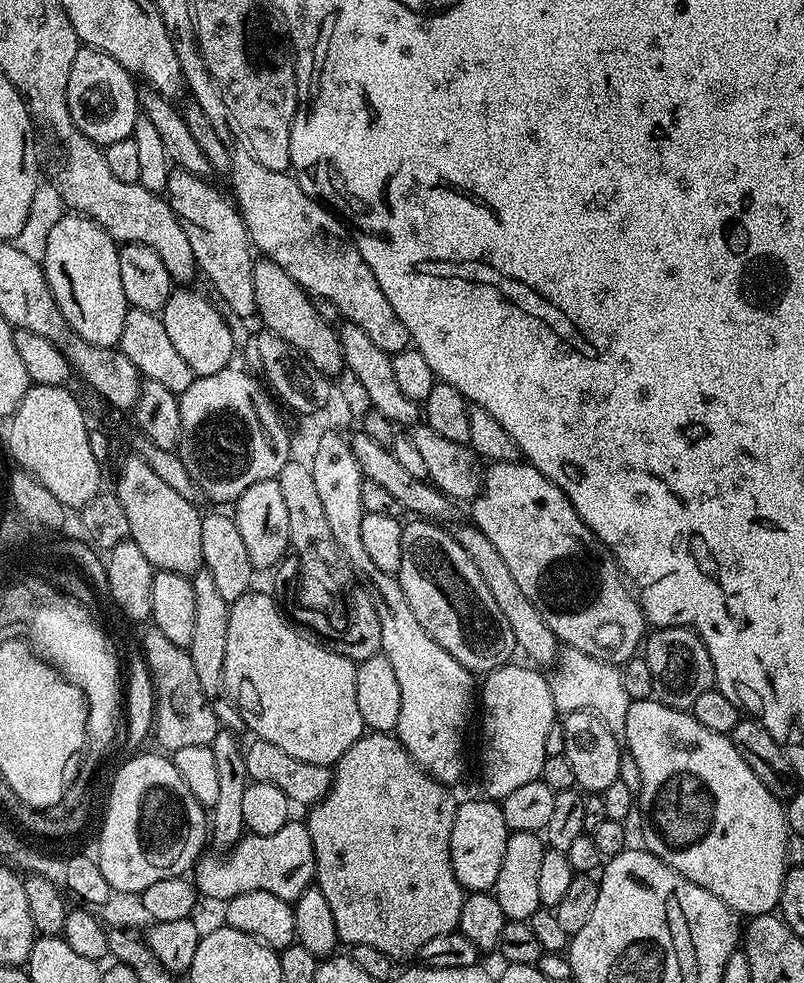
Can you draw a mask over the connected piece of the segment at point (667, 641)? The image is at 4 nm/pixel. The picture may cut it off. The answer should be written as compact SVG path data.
M658 628L647 633L642 655L654 678L653 697L671 708L690 710L698 697L716 683L714 666L706 646L691 628Z

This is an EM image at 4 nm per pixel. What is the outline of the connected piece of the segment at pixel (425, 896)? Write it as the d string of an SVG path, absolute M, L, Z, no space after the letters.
M369 731L361 736L342 758L337 760L332 774L330 790L316 804L307 809L306 823L310 830L310 842L314 842L314 860L316 862L315 887L326 894L326 902L330 905L330 911L334 914L334 930L338 930L340 944L351 946L375 946L382 950L394 962L400 962L407 956L415 957L430 942L430 938L438 938L438 934L455 932L460 927L460 915L462 914L462 902L466 895L464 888L454 878L454 870L450 862L450 830L454 830L454 814L456 813L457 797L452 797L449 785L441 784L428 772L418 767L414 758L409 754L395 735L386 732Z

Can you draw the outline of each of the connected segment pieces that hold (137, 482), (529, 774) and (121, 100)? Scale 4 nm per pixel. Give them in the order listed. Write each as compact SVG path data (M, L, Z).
M131 454L124 460L124 465L120 468L120 477L116 480L114 491L116 497L122 502L122 510L126 510L126 522L130 522L130 538L146 554L146 558L152 564L153 569L162 572L177 572L189 578L196 575L204 567L202 558L202 522L204 516L195 507L193 501L182 498L178 490L173 490L168 483L162 482L158 474L148 463L144 461L143 456Z
M512 662L489 673L483 680L482 688L482 736L484 750L482 752L482 778L485 795L489 799L503 800L511 791L518 790L527 782L539 779L542 766L547 760L546 737L550 726L556 722L558 713L553 704L551 683L537 669L527 666L516 666Z
M81 46L78 54L74 54L74 66L70 66L66 102L74 126L78 126L78 130L86 134L86 138L101 146L110 142L122 142L122 138L131 136L136 125L138 84L133 73L114 62L110 54L97 48Z

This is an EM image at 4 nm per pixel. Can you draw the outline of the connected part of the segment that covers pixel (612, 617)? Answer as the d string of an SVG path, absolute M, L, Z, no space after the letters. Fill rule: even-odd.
M511 460L510 462L498 462L497 464L489 463L484 472L484 480L480 483L480 492L475 500L471 501L470 508L472 508L471 523L480 528L482 534L486 534L486 538L490 538L490 542L494 542L498 554L502 554L502 559L506 562L506 567L513 572L522 594L526 594L526 598L530 598L530 602L534 602L538 614L542 614L546 626L550 626L550 630L561 645L577 648L582 654L590 654L594 658L605 660L606 663L617 666L623 665L625 660L637 655L638 649L646 636L646 621L644 612L640 608L640 602L636 599L629 581L621 572L620 565L616 563L612 553L602 547L600 541L586 526L586 522L582 522L582 518L574 510L574 506L566 498L564 491L554 482L550 482L550 478L546 478L532 464L527 462Z

